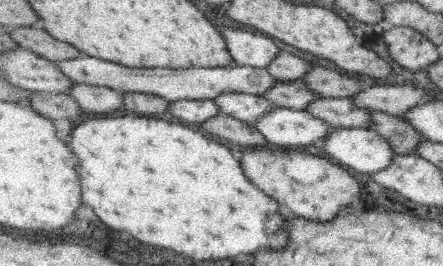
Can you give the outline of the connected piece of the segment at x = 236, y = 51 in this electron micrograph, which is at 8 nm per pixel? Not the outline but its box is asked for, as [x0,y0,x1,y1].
[219,26,282,67]

